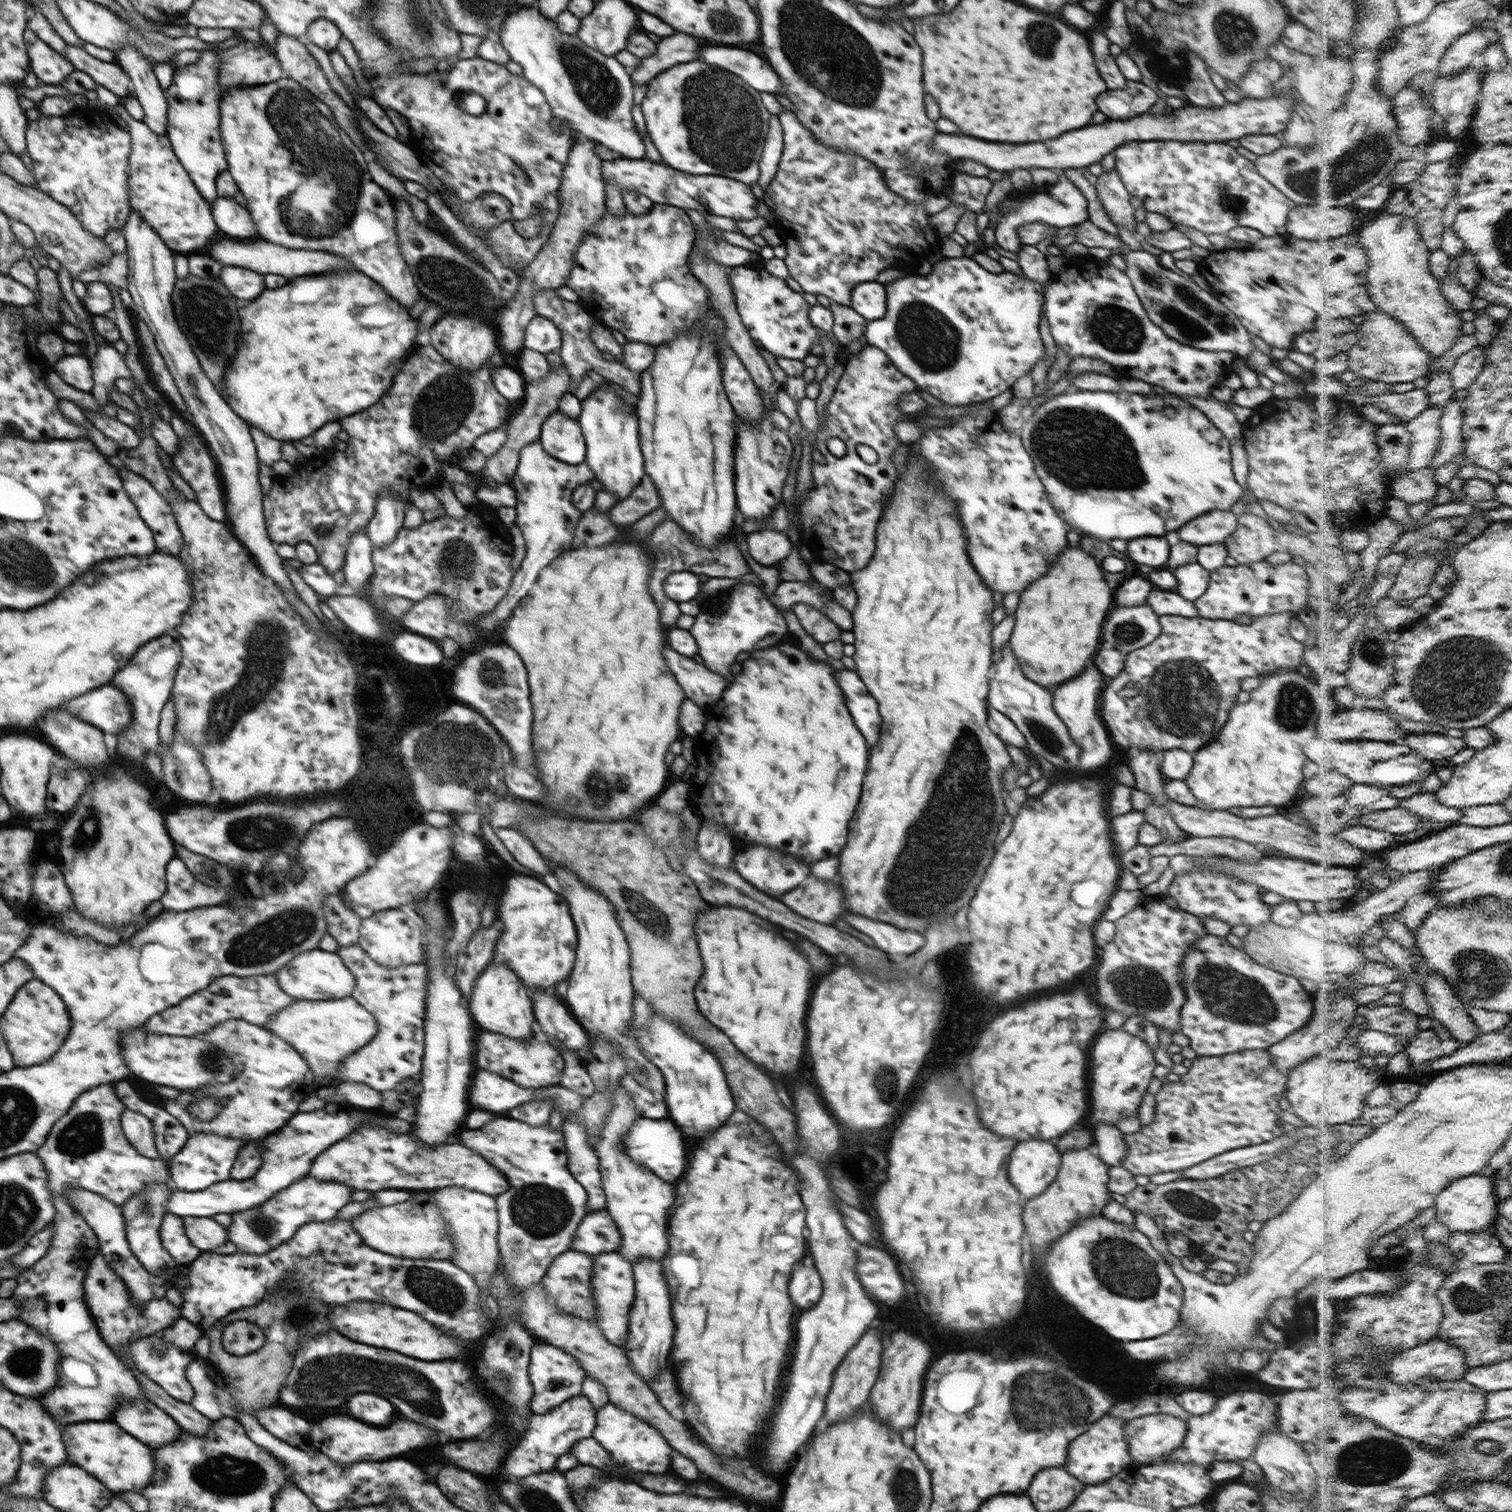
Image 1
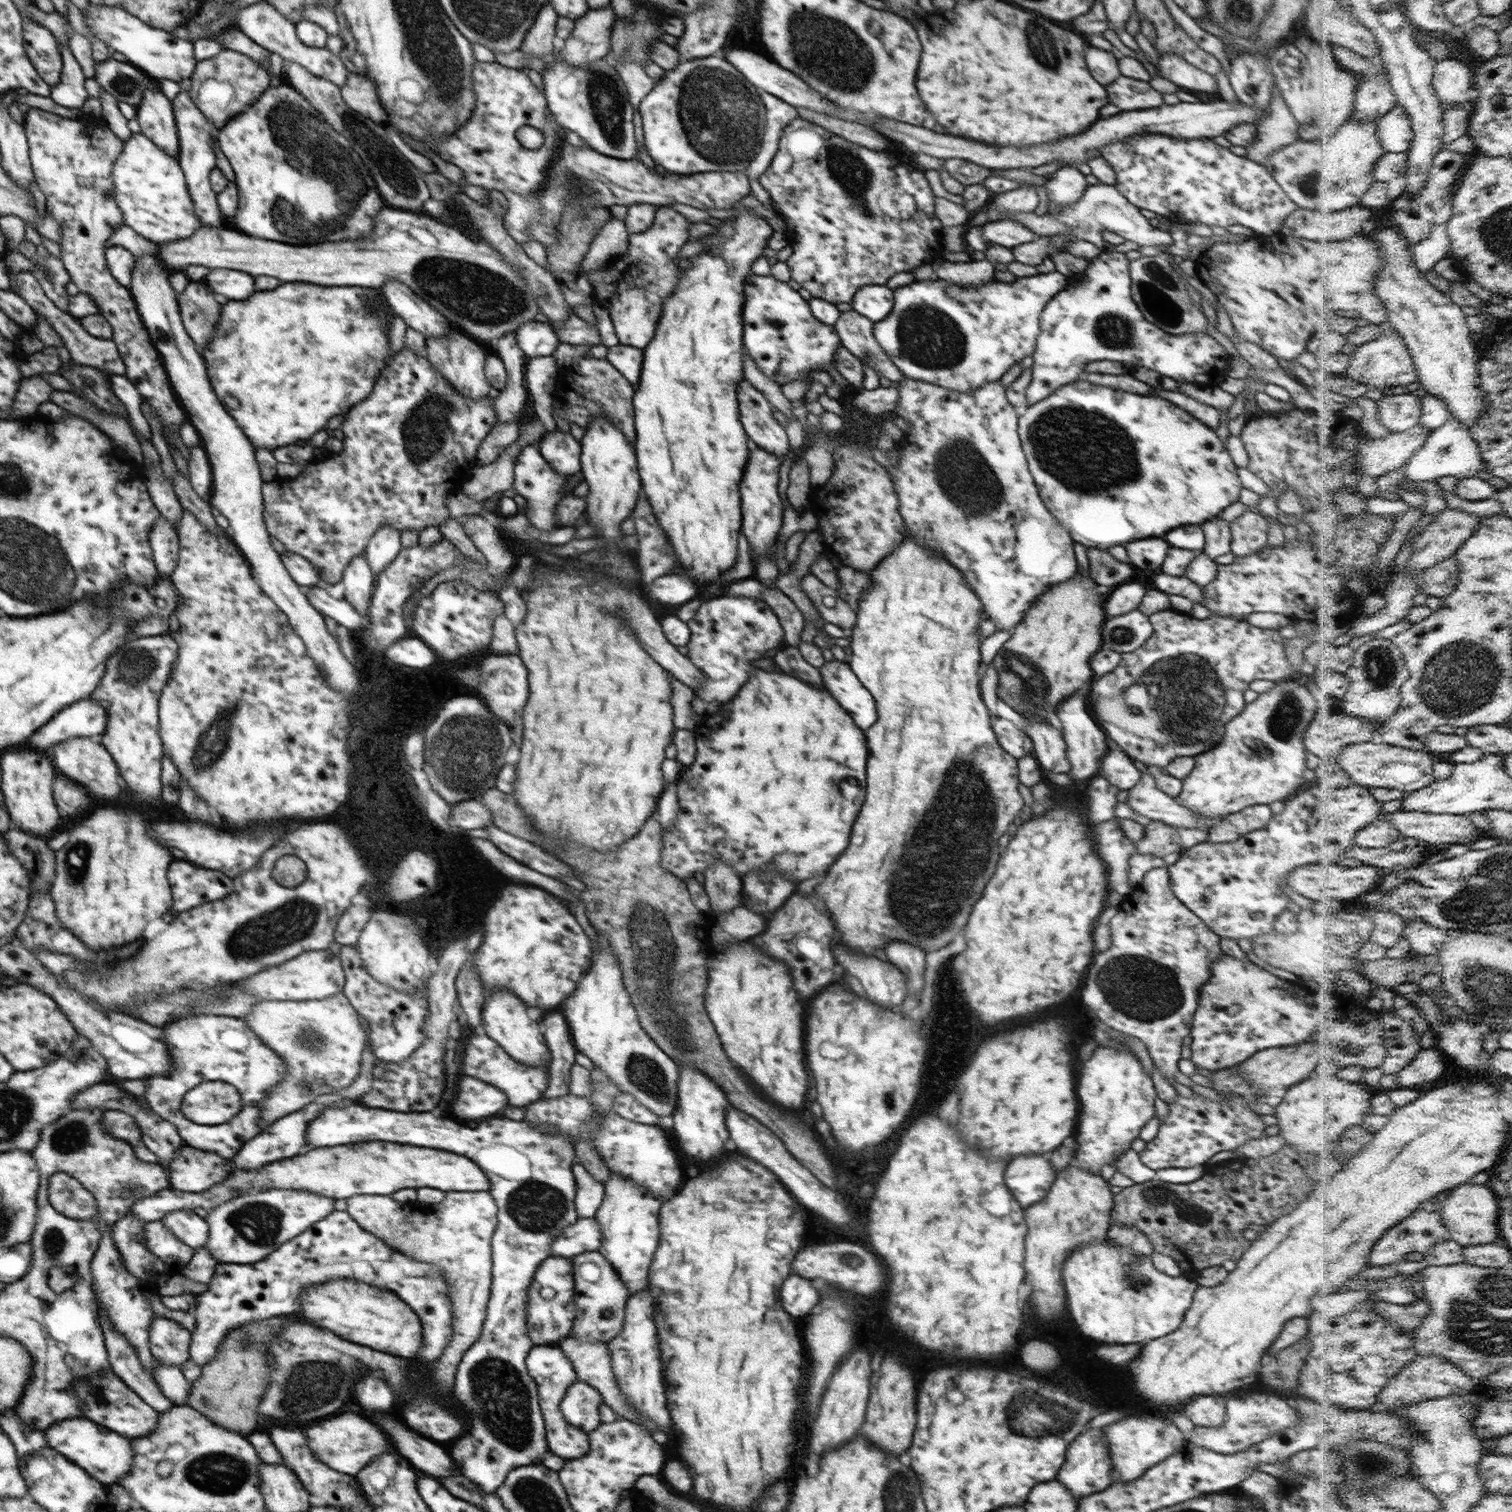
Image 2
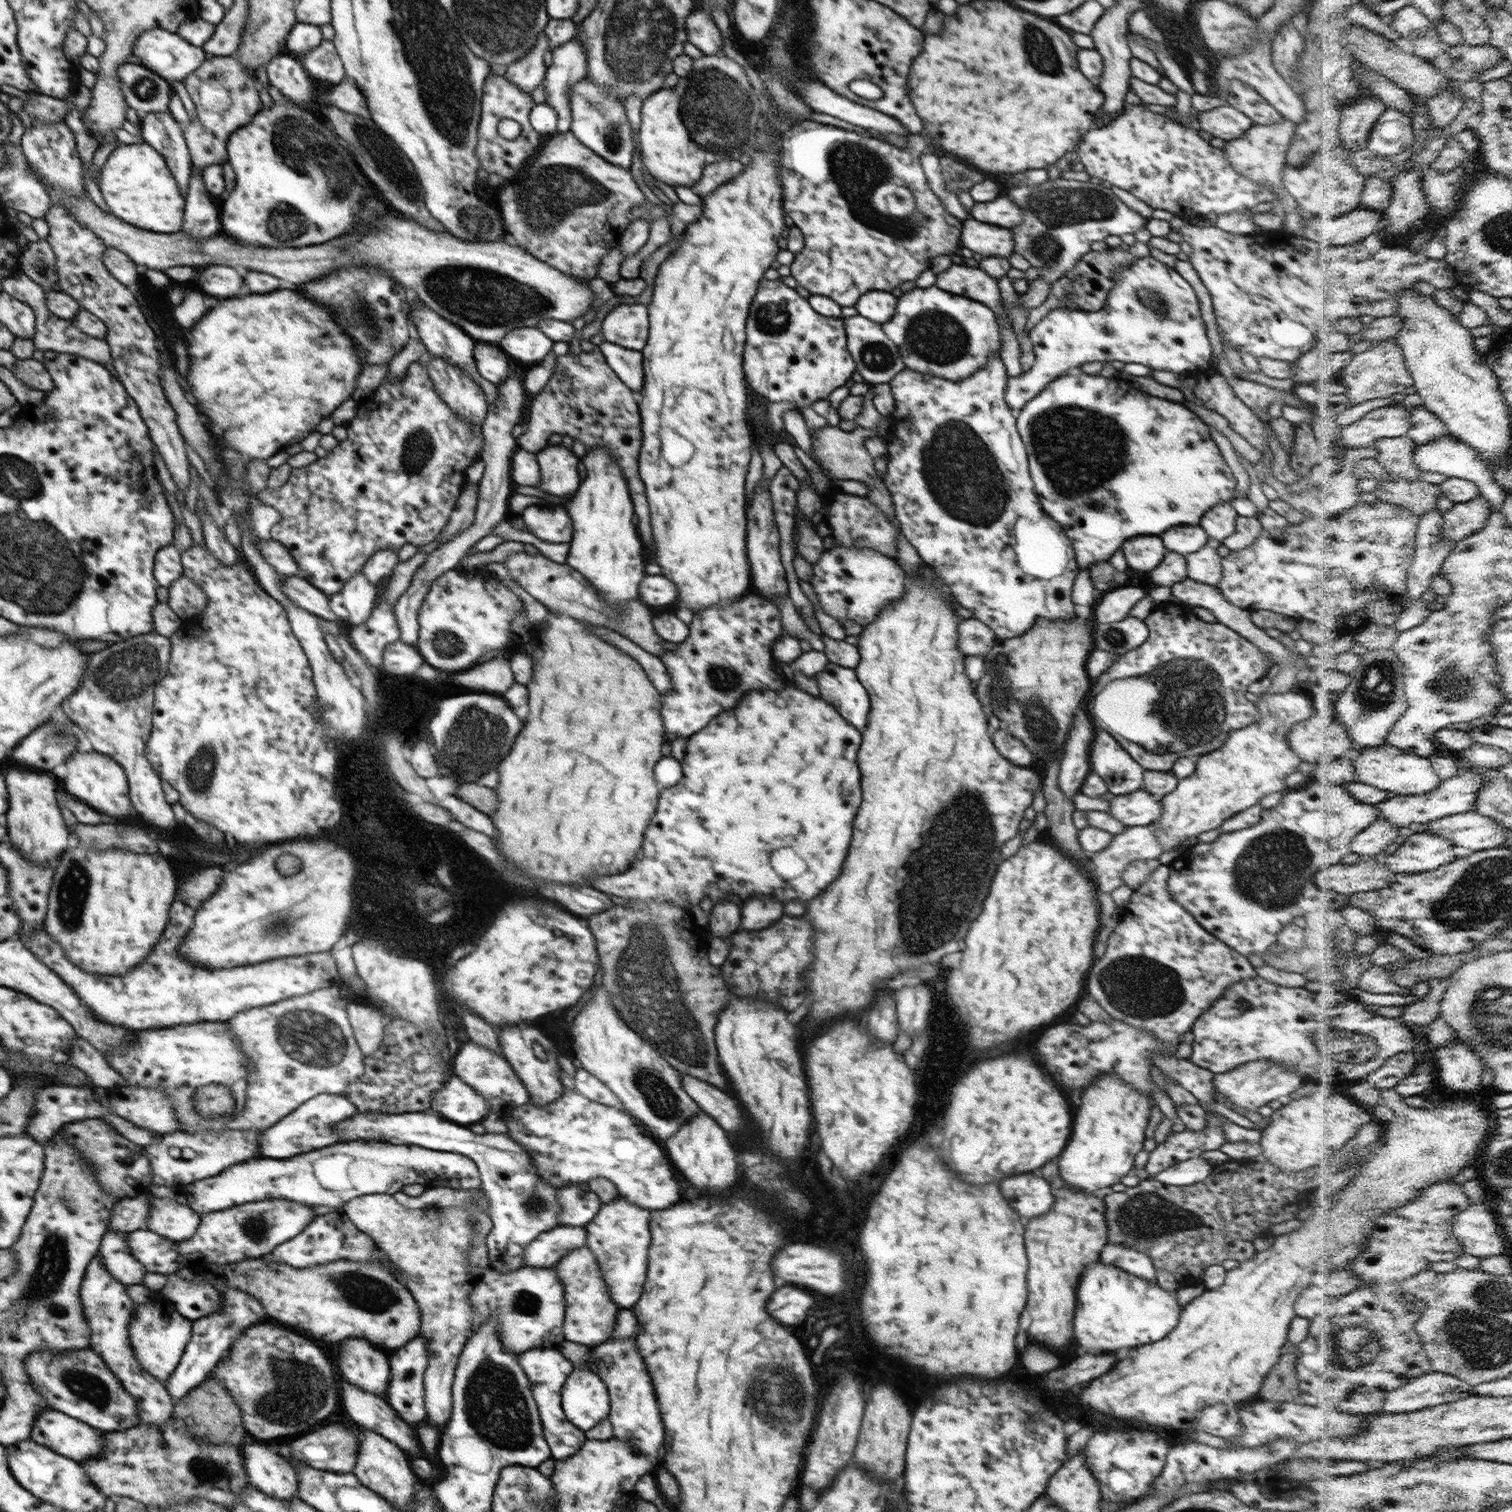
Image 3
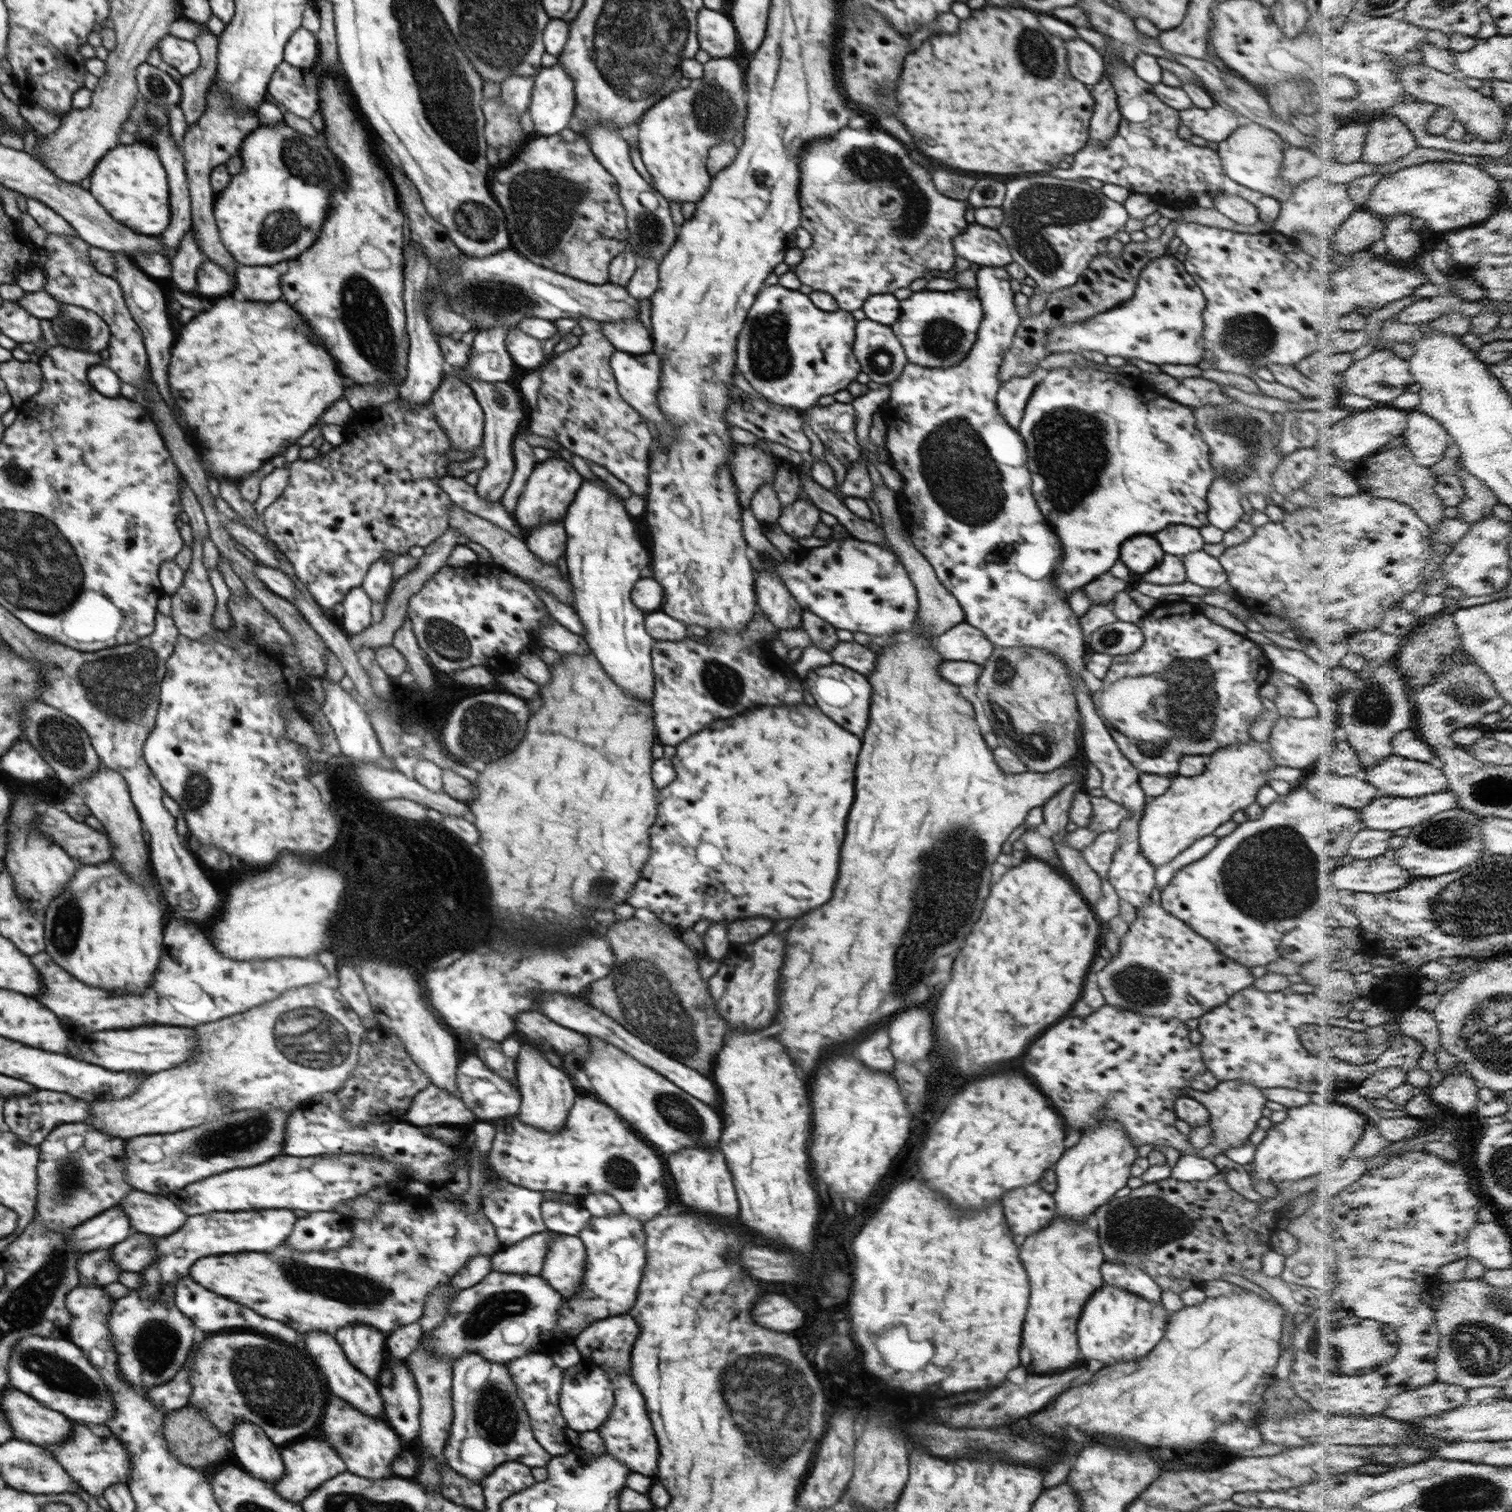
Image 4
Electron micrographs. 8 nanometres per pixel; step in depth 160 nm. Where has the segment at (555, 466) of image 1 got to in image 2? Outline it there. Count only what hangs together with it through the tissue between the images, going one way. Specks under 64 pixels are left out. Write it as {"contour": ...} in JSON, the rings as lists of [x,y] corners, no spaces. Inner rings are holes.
{"contour":[[[535,445],[525,446],[521,453],[517,456],[516,464],[514,467],[514,484],[518,495],[522,495],[527,504],[524,506],[526,516],[530,523],[536,528],[545,531],[551,531],[560,528],[555,516],[555,508],[559,500],[564,497],[562,490],[568,483],[570,477],[576,476],[583,480],[583,475],[579,472],[575,474],[558,474],[540,454],[539,447]]]}

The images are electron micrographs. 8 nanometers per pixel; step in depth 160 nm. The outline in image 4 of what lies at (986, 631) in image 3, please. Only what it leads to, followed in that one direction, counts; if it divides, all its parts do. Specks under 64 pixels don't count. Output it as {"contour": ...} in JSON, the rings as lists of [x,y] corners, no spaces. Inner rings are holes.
{"contour":[[[963,621],[931,640],[946,661],[970,661],[984,665],[996,645],[974,626]]]}

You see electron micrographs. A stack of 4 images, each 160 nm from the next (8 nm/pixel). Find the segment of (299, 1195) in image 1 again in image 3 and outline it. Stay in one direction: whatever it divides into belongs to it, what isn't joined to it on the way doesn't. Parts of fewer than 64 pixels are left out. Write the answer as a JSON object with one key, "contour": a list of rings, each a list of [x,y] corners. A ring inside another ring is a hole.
{"contour":[[[266,1200],[266,1202],[248,1202],[244,1206],[234,1206],[234,1208],[218,1210],[214,1213],[203,1213],[200,1216],[196,1232],[190,1238],[175,1243],[179,1256],[184,1258],[186,1263],[205,1261],[227,1265],[255,1259],[258,1256],[269,1257],[272,1254],[272,1248],[276,1248],[283,1242],[300,1234],[305,1226],[308,1226],[308,1223],[314,1220],[314,1217],[316,1216],[312,1213],[312,1206],[296,1204],[293,1200],[288,1200],[288,1202],[270,1202],[270,1200]]]}

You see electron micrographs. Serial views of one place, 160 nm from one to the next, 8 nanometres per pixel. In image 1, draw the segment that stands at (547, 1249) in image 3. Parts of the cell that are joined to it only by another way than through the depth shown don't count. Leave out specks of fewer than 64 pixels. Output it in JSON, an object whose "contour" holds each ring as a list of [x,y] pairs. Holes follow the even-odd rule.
{"contour":[[[605,1209],[589,1212],[574,1231],[571,1249],[586,1254],[614,1252],[619,1247],[619,1230]]]}

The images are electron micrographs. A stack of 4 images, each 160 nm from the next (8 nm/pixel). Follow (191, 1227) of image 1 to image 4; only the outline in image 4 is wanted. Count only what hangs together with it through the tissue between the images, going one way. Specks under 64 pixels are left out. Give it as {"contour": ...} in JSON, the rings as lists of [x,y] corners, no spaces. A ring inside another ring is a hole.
{"contour":[[[140,1190],[130,1191],[119,1203],[134,1232],[150,1237],[165,1237],[176,1232],[186,1220],[182,1212],[167,1196]]]}

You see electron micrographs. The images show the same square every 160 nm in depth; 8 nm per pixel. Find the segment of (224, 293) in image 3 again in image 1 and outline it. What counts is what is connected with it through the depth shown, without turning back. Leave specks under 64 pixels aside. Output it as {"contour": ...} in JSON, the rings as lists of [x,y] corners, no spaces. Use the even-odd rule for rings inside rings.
{"contour":[[[232,266],[224,268],[220,272],[220,280],[230,290],[232,296],[242,300],[254,300],[258,298],[258,294],[266,290],[264,276],[250,270],[242,270],[242,268],[232,268]]]}

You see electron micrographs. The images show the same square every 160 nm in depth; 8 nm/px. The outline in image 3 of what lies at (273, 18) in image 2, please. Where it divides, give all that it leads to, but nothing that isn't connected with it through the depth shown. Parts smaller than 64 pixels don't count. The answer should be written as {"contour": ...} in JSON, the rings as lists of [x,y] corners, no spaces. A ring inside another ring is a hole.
{"contour":[[[323,40],[316,48],[304,54],[293,54],[286,46],[284,53],[300,61],[313,79],[336,85],[345,77],[345,68],[340,56],[337,56],[333,41]]]}

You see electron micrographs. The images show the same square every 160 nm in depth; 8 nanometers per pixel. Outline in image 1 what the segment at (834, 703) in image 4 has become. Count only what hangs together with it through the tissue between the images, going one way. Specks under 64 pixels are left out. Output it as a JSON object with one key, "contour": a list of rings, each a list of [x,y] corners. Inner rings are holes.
{"contour":[[[845,668],[840,672],[834,671],[833,674],[846,696],[846,706],[850,710],[850,716],[854,718],[854,724],[870,742],[870,746],[874,746],[878,742],[882,724],[876,700],[870,696],[866,686],[862,684],[862,679],[852,669]]]}

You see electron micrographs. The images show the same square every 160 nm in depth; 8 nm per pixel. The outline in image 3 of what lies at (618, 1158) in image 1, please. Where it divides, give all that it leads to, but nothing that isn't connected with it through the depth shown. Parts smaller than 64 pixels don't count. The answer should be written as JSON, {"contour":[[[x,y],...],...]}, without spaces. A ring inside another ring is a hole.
{"contour":[[[617,1196],[608,1204],[602,1204],[596,1216],[585,1226],[587,1232],[585,1246],[594,1253],[610,1298],[619,1309],[632,1310],[643,1293],[649,1263],[648,1249],[651,1243],[650,1217],[650,1210],[640,1208]]]}

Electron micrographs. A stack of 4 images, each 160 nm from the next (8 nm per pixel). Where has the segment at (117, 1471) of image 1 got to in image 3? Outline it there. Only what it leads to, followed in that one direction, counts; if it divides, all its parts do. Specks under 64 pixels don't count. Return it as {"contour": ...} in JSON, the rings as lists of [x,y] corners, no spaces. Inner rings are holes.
{"contour":[[[44,1409],[38,1414],[38,1422],[34,1422],[30,1439],[80,1463],[104,1452],[101,1434],[102,1430],[88,1426],[81,1419]]]}

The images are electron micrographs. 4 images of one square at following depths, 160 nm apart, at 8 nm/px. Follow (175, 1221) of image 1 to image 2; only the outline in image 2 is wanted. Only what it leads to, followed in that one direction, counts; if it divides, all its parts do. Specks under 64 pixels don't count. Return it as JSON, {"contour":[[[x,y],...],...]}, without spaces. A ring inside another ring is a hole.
{"contour":[[[161,1220],[146,1223],[143,1228],[143,1238],[152,1254],[176,1264],[177,1267],[186,1265],[196,1251],[178,1240]]]}

